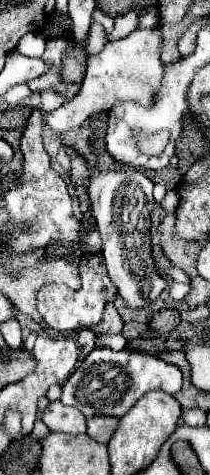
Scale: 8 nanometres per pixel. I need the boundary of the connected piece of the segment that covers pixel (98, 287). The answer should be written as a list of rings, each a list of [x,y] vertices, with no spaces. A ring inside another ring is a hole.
[[[83,254],[81,256],[81,288],[77,292],[71,292],[62,296],[57,284],[49,284],[43,287],[37,295],[37,309],[41,318],[57,332],[73,332],[81,328],[93,328],[101,322],[103,310],[107,302],[113,302],[117,298],[117,288],[107,276],[107,268],[103,268],[101,254]]]

